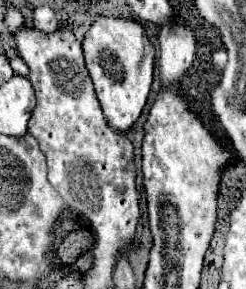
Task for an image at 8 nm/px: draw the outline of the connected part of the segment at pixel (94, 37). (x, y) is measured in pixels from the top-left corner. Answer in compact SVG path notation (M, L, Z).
M98 16L82 40L82 50L108 124L120 132L128 130L142 114L152 86L156 50L146 34L146 28L134 18Z

